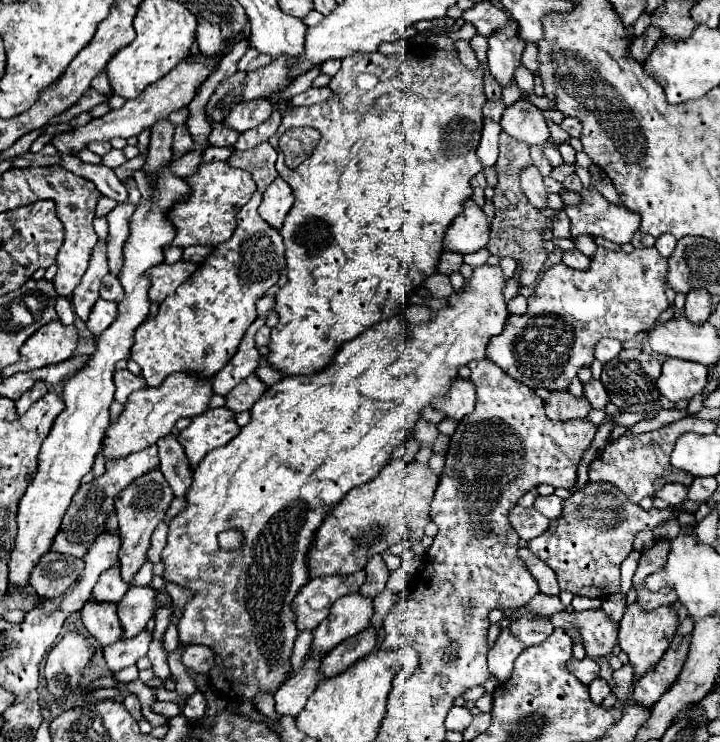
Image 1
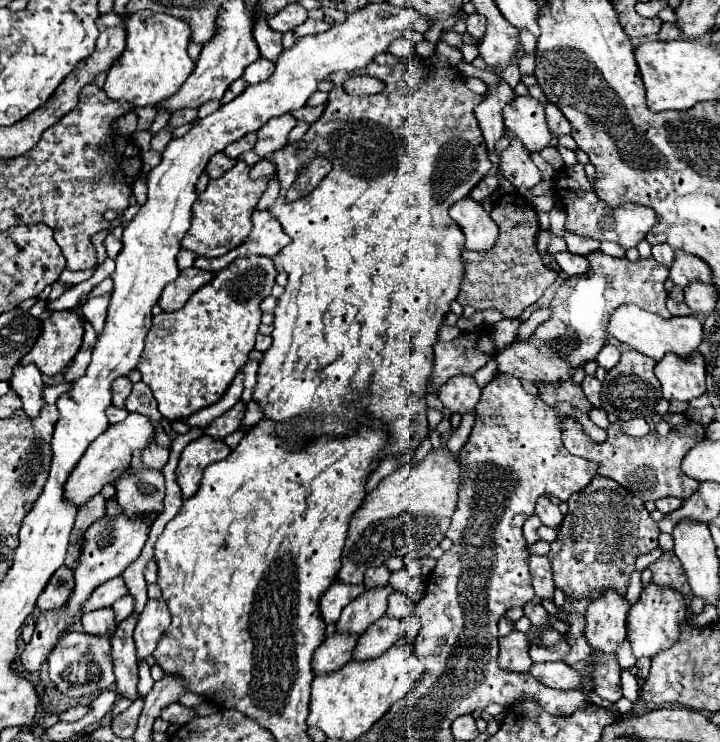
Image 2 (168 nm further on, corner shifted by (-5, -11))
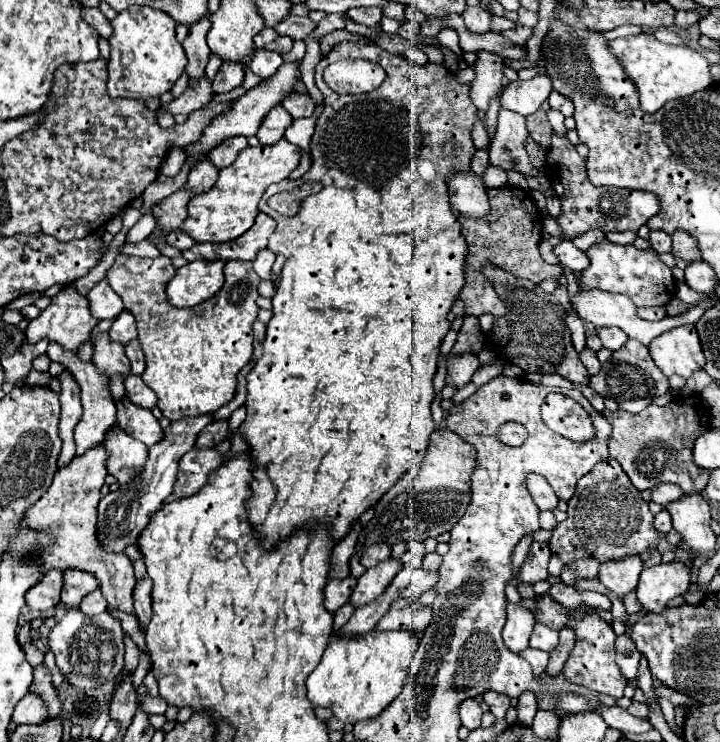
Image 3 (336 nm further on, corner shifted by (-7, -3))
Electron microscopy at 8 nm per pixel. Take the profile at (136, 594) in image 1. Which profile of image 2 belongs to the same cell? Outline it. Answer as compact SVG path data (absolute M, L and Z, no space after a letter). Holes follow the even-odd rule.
M135 615L125 619L113 633L113 663L115 663L115 691L127 699L139 699L137 691L137 657L135 657L135 643L133 643L133 629L135 629Z

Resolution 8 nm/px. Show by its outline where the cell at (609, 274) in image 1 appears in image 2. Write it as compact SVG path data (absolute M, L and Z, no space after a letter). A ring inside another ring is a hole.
M601 251L589 253L587 261L591 265L587 275L569 277L557 289L557 295L551 303L551 319L541 323L529 341L515 341L495 357L501 373L515 375L517 379L527 379L531 383L559 383L563 379L569 379L577 367L583 367L589 359L597 357L603 347L611 311L625 303L633 303L661 317L671 317L665 307L667 291L663 287L665 279L669 277L669 267L655 263L655 259L651 257L629 261L609 257Z

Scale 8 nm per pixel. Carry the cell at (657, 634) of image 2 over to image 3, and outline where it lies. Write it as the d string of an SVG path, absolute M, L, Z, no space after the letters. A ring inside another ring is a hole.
M661 563L651 569L641 571L637 585L637 599L649 613L661 613L667 609L669 601L683 595L689 589L691 571L685 563Z

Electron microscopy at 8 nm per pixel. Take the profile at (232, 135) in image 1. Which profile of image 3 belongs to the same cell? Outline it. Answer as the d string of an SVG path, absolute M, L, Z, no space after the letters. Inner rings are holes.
M203 159L189 173L185 187L189 187L193 193L203 193L215 185L217 177L219 177L219 167L213 167L209 159Z

